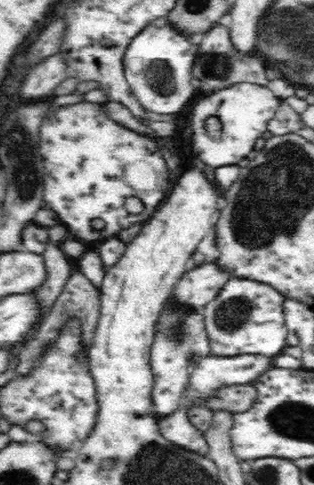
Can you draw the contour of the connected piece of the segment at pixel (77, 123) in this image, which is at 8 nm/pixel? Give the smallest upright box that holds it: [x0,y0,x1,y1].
[40,101,175,242]

